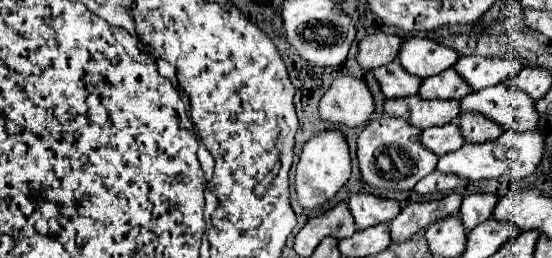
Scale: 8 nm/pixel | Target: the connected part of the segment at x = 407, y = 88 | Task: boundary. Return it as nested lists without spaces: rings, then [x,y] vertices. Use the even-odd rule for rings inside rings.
[[[392,61],[388,65],[374,69],[372,75],[378,79],[380,89],[386,95],[386,99],[416,95],[420,89],[420,83],[422,83],[420,77],[408,73],[398,61]]]

